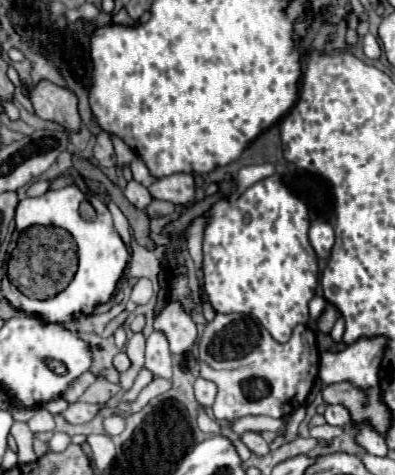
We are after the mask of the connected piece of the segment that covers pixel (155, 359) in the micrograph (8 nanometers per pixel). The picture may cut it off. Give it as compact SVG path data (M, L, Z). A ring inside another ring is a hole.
M154 330L146 340L146 368L152 370L154 378L172 380L172 352L164 332Z

